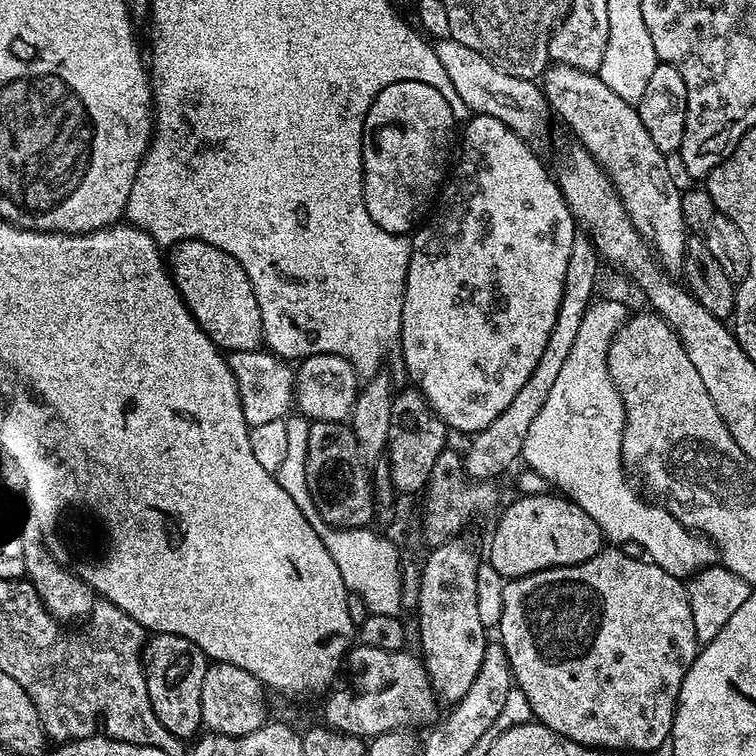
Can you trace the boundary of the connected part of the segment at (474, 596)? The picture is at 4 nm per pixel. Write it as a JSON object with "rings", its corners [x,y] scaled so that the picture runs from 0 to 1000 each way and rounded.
{"rings":[[[619,706],[602,709],[589,720],[565,731],[561,753],[554,753],[556,784],[548,800],[556,808],[554,866],[566,888],[571,913],[583,927],[608,926],[627,907],[632,881],[643,854],[648,851],[638,821],[632,819],[632,749],[638,735],[630,731],[630,720]]]}

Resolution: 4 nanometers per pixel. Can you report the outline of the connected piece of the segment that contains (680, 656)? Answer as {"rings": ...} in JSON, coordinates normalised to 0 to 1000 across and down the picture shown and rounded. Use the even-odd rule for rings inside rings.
{"rings":[[[808,722],[800,724],[786,738],[747,751],[724,751],[700,762],[668,771],[664,780],[664,817],[659,827],[659,851],[669,860],[669,870],[677,882],[677,897],[685,915],[698,925],[713,956],[733,966],[762,984],[780,989],[832,989],[836,995],[862,995],[885,983],[889,956],[894,948],[894,933],[899,925],[899,909],[921,873],[923,844],[918,839],[918,812],[913,812],[913,796],[906,769],[898,761],[876,754],[870,747],[845,734],[829,735]]]}

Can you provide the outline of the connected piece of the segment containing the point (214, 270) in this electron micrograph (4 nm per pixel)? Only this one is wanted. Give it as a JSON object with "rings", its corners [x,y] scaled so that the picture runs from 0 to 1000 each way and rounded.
{"rings":[[[239,317],[226,329],[225,364],[245,405],[254,413],[265,435],[286,459],[302,466],[340,463],[349,455],[349,433],[336,378],[320,352],[299,331],[266,317]]]}

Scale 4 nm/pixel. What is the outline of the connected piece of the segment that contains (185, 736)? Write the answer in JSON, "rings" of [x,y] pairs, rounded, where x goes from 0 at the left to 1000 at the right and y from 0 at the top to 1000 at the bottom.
{"rings":[[[224,836],[205,837],[194,848],[188,866],[198,934],[204,944],[209,944],[209,955],[235,978],[253,980],[267,963],[267,897],[272,897],[275,869],[251,844]]]}

